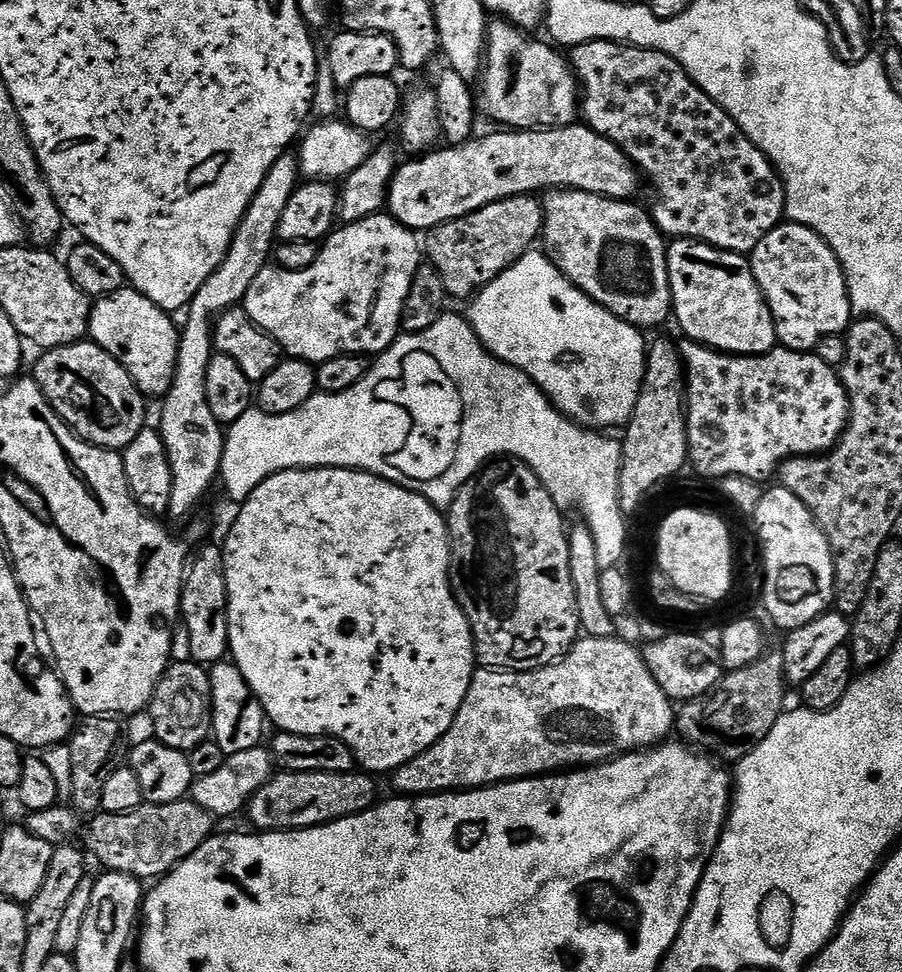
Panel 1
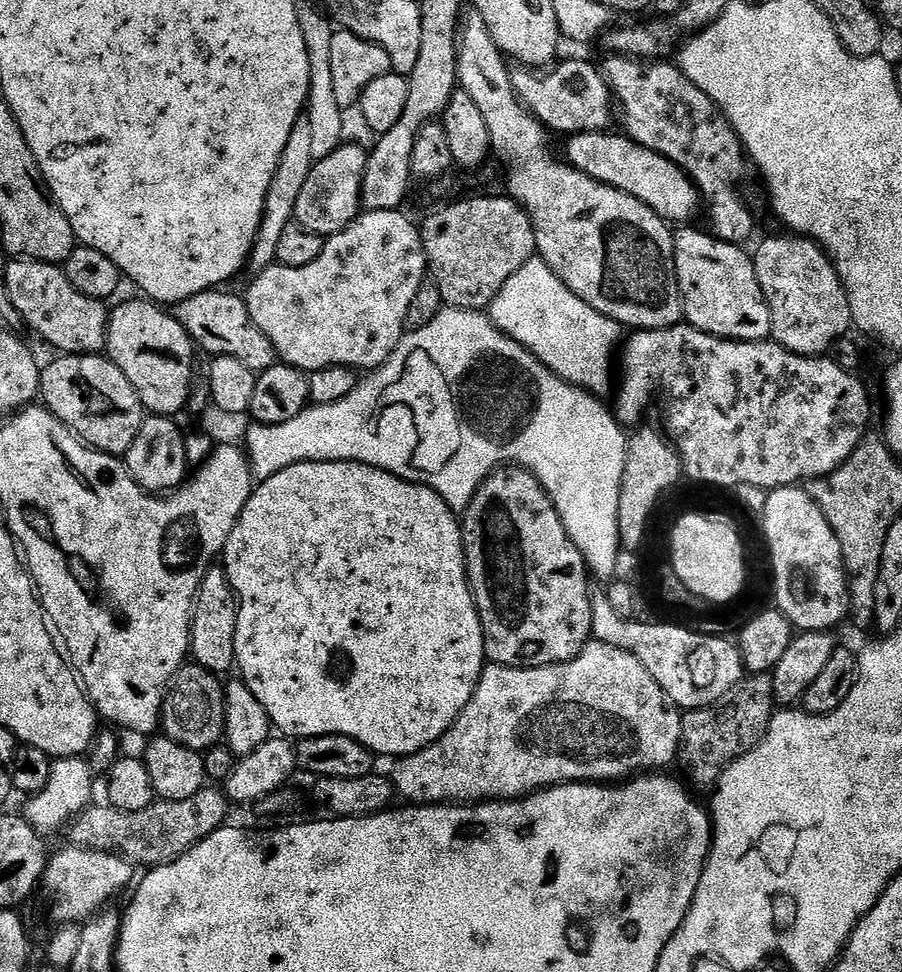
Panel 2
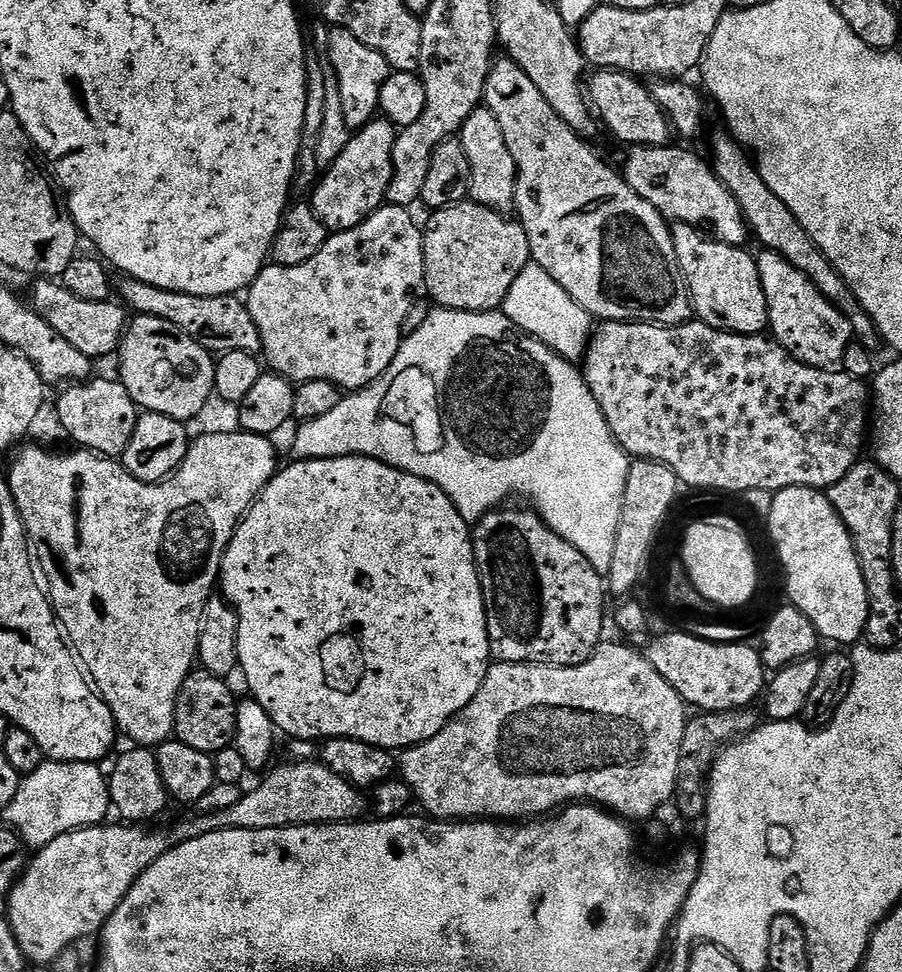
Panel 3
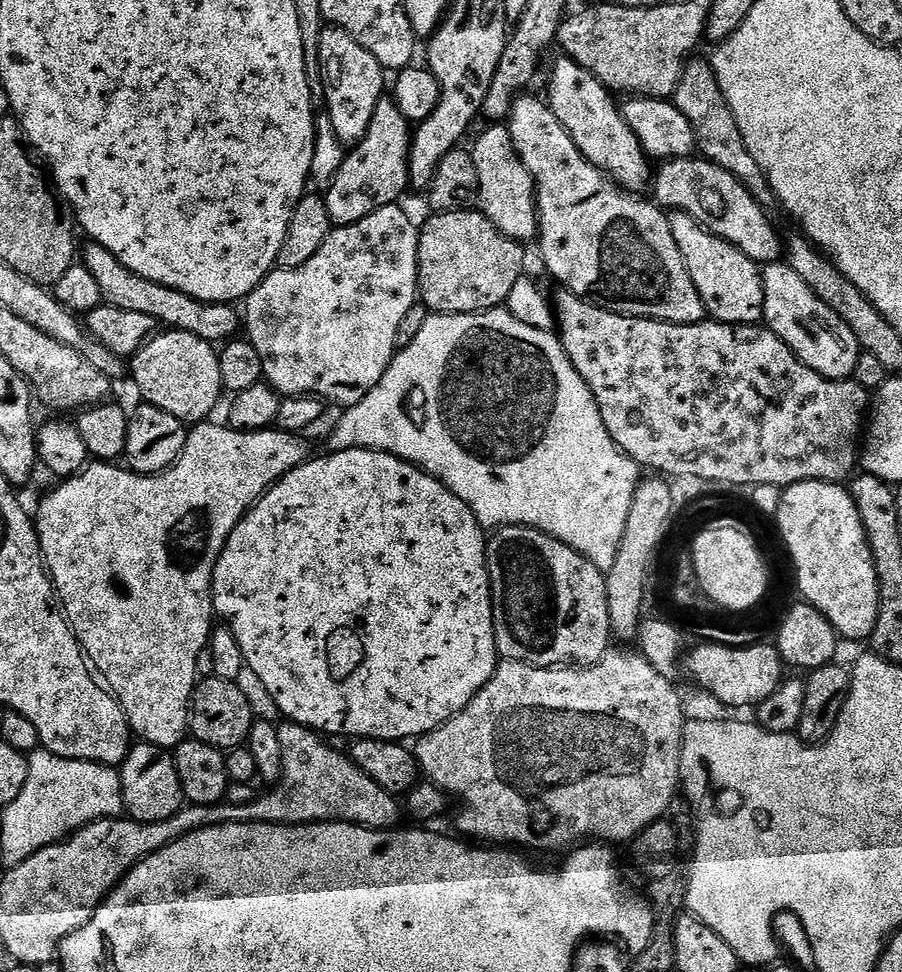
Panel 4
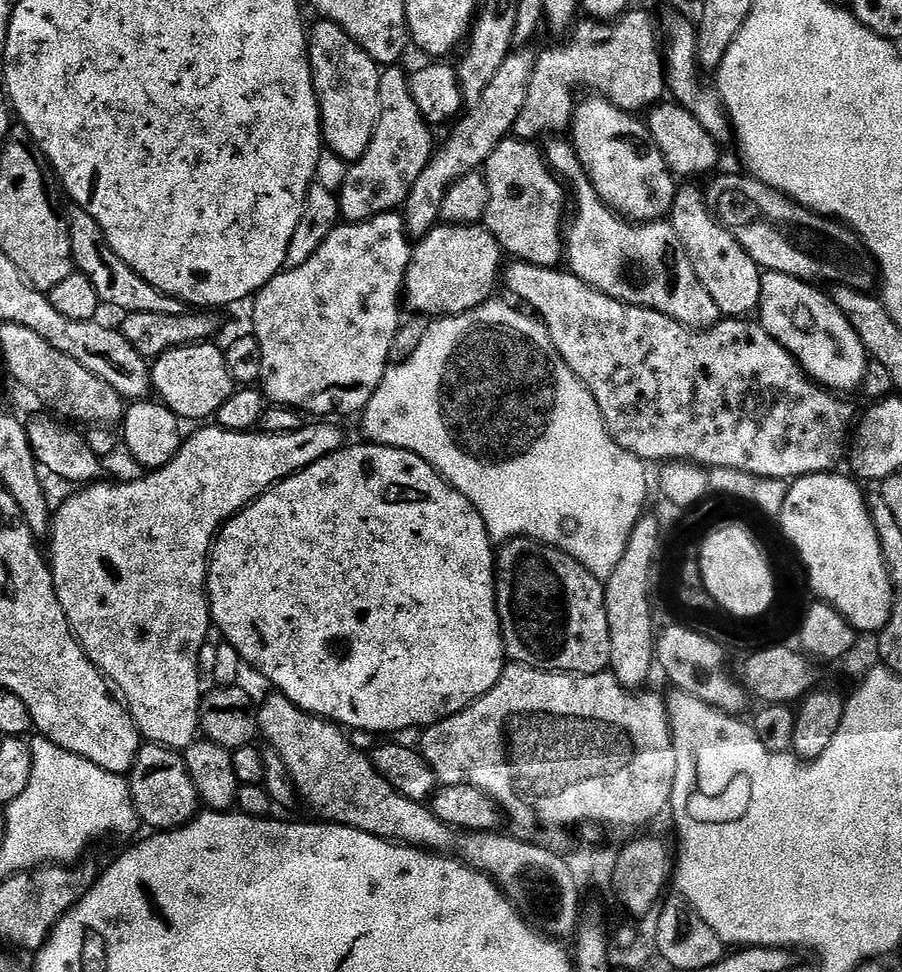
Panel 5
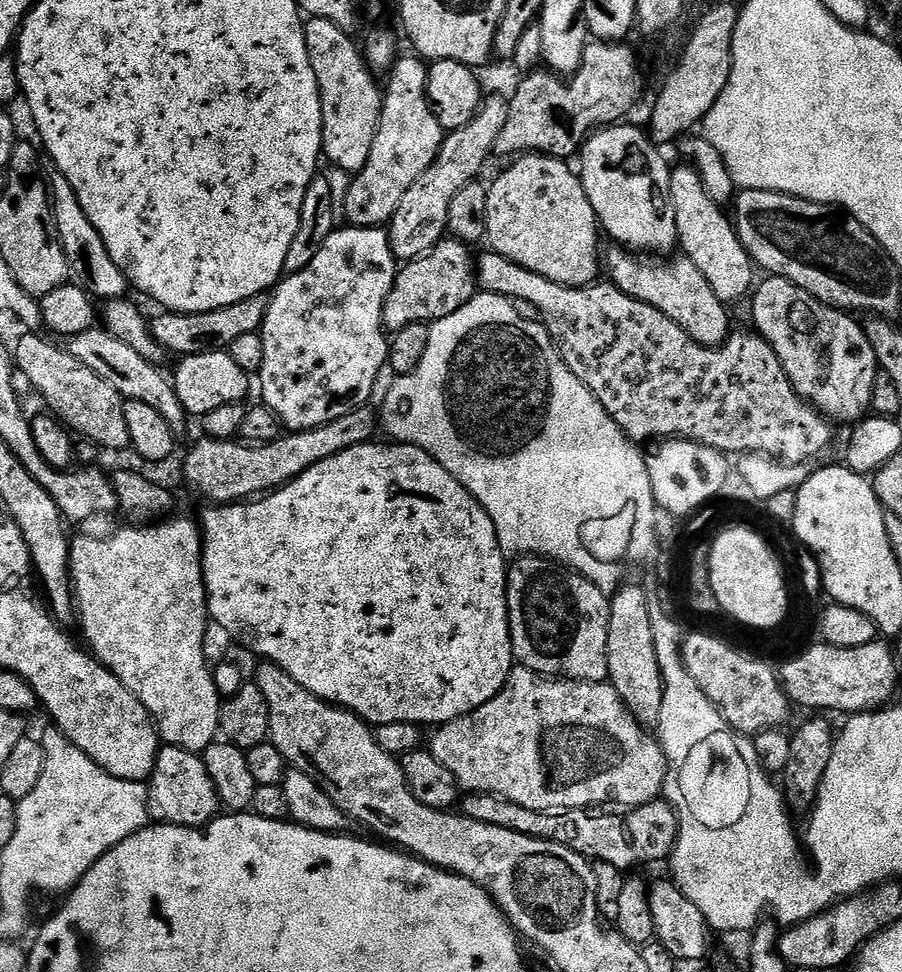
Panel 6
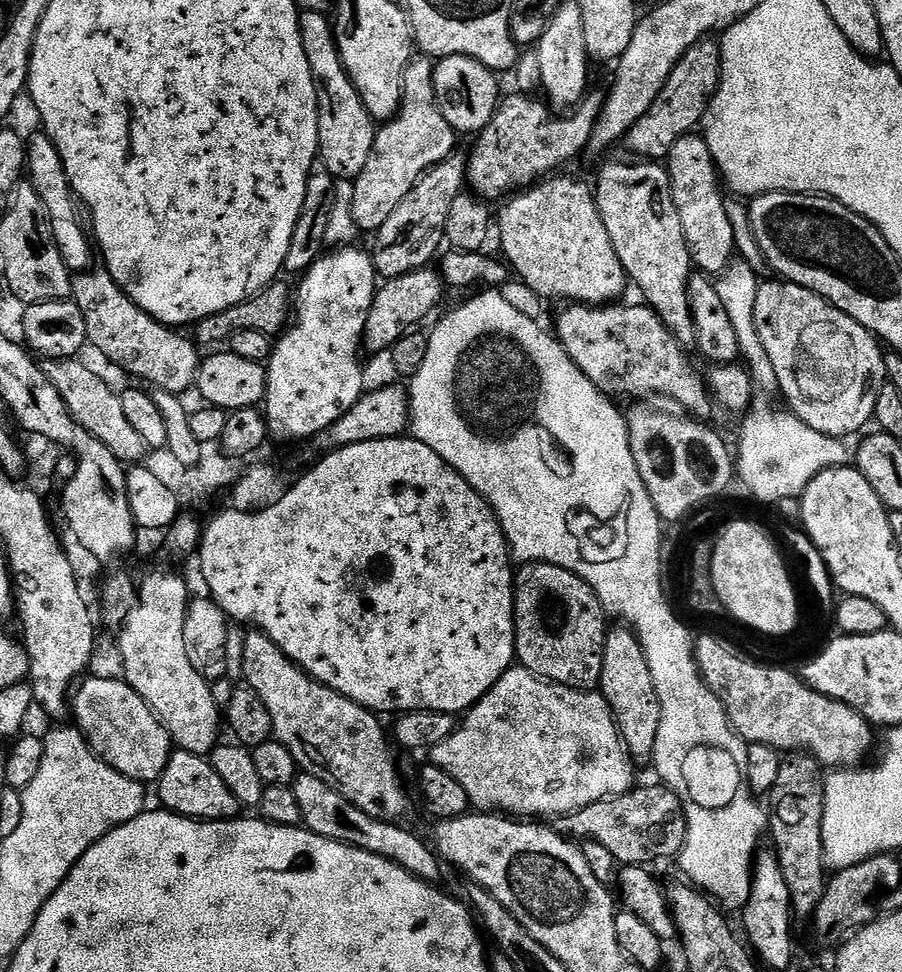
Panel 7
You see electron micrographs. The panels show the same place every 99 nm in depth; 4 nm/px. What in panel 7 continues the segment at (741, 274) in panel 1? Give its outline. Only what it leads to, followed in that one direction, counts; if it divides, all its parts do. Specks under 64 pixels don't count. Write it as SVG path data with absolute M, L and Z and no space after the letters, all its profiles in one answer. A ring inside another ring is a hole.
M689 134L678 138L678 142L674 142L674 150L670 150L666 157L666 167L674 206L678 206L678 218L682 218L682 234L688 243L693 265L709 277L719 277L728 270L736 256L734 226L730 226L730 218L726 214L726 192L720 171L703 135Z

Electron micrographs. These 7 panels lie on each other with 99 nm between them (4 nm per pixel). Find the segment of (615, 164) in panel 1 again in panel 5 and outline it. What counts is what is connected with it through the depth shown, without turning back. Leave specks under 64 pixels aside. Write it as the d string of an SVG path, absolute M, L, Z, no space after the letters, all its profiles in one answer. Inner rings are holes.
M747 174L740 176L711 177L706 196L714 203L714 215L724 229L750 254L750 258L764 272L781 272L787 276L797 276L800 280L819 282L824 286L845 284L859 292L872 292L878 284L878 269L876 261L865 248L864 243L856 237L851 228L826 216L820 216L817 212L811 212L801 204L795 204L793 200L768 188L762 181L754 179Z

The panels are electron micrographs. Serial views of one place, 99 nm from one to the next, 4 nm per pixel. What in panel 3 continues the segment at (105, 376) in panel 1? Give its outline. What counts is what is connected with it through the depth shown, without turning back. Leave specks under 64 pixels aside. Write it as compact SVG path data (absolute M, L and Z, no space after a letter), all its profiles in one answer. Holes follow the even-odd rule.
M89 378L65 387L61 391L65 392L56 400L56 416L65 434L76 443L73 445L95 452L97 456L120 458L126 446L130 446L130 438L134 438L138 406L119 379L96 379Z

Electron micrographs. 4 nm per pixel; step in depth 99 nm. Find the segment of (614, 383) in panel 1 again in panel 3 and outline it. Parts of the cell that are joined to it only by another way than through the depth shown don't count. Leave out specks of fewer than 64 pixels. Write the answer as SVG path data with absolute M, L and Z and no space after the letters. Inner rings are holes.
M529 262L526 270L518 274L514 286L510 286L510 294L506 294L502 305L504 315L514 322L514 326L538 342L550 346L564 360L580 362L588 351L588 342L594 331L594 317L585 308L578 306L546 270Z

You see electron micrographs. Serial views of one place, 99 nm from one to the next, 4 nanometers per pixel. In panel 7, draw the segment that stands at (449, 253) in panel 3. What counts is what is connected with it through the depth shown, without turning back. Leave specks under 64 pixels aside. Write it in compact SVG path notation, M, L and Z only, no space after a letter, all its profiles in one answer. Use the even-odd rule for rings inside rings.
M432 266L419 268L393 280L384 280L376 289L376 297L366 318L363 351L387 353L402 337L423 325L420 323L439 306L444 292L444 277Z

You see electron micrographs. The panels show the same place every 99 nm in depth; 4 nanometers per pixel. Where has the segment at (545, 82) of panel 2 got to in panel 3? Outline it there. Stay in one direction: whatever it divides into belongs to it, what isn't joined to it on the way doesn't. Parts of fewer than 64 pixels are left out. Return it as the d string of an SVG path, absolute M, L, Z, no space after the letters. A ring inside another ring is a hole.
M596 70L586 80L586 99L599 123L624 146L653 148L665 146L668 139L673 139L672 121L656 101L655 95L647 88L643 79L630 75L629 72Z

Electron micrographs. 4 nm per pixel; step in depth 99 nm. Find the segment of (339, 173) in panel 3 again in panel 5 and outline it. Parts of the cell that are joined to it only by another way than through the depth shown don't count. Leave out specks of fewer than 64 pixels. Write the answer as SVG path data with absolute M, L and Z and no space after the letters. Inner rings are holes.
M388 66L380 73L380 81L378 82L378 122L374 126L374 134L370 138L370 146L366 150L366 154L362 154L362 158L356 161L355 164L348 165L348 173L346 174L346 182L342 182L342 190L338 193L340 197L340 214L341 217L349 224L357 224L363 220L369 220L375 216L381 216L387 212L397 211L403 205L404 200L410 194L410 190L414 186L414 182L418 182L418 174L422 174L422 170L426 170L426 166L430 162L432 153L434 151L434 143L432 144L433 129L422 118L422 112L418 110L418 106L414 103L414 96L410 94L410 76L406 71L403 72L403 67Z

